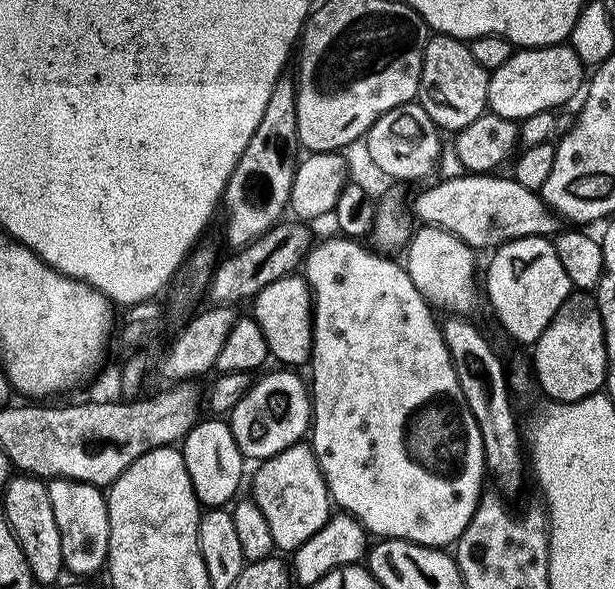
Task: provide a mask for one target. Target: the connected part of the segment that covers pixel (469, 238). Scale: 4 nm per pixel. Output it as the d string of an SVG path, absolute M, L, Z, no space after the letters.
M464 174L438 179L438 184L425 188L413 200L411 212L422 225L439 227L457 235L474 250L496 250L500 244L528 236L552 237L559 228L559 217L548 208L538 193L519 186L508 175Z

